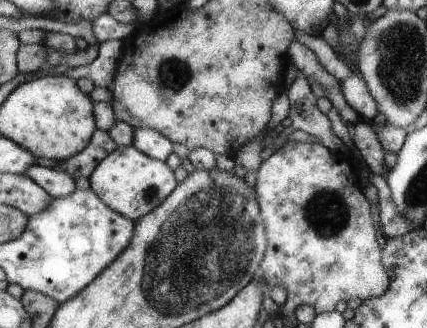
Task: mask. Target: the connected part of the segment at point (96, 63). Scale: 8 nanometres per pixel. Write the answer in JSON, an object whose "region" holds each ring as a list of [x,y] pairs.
{"region":[[[106,40],[97,47],[97,56],[83,66],[70,67],[63,74],[75,81],[78,78],[90,78],[93,85],[106,87],[114,77],[114,70],[122,55],[122,40]]]}

